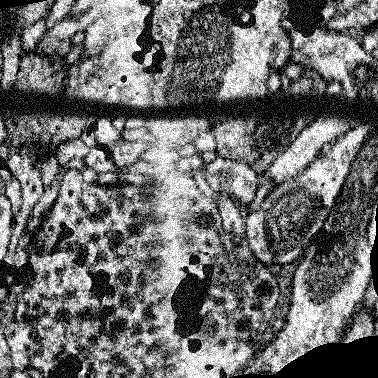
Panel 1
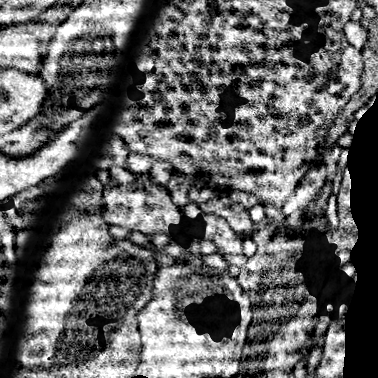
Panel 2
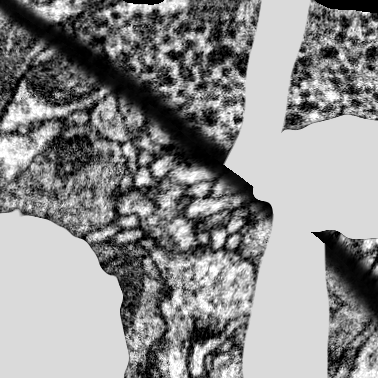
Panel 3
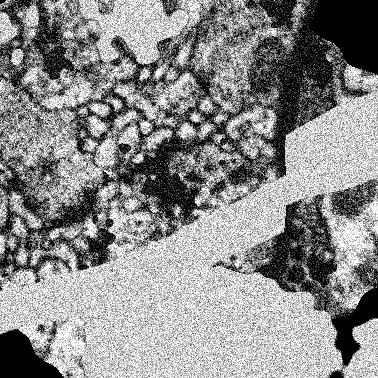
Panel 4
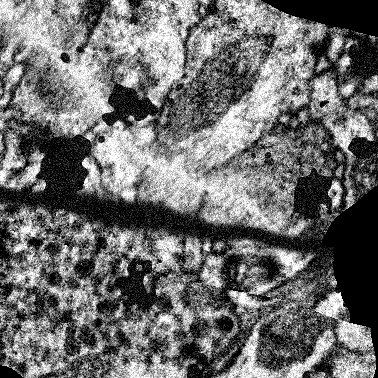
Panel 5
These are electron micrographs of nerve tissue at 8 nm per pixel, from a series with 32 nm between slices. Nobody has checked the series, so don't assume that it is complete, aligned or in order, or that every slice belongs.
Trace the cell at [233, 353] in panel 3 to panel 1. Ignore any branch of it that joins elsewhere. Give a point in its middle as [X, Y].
[57, 39]

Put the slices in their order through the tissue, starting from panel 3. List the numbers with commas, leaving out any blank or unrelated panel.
3, 4, 1, 5, 2

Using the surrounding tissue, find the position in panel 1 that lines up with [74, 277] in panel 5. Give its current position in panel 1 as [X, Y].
[113, 334]

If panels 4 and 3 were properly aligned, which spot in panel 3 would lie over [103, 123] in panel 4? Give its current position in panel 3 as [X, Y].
[230, 216]

